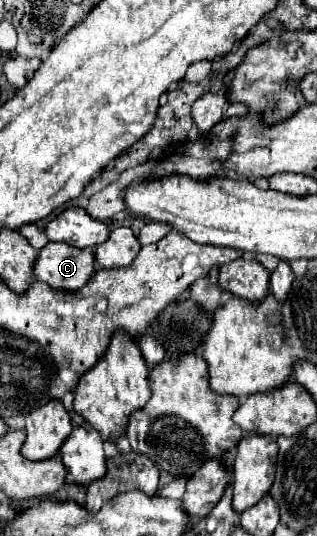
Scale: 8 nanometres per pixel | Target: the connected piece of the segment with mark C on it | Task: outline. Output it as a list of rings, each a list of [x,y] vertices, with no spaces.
[[[48,243],[34,265],[38,281],[52,289],[78,291],[82,289],[96,271],[94,251],[90,247],[78,249],[68,243]]]

